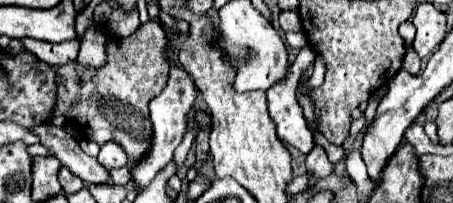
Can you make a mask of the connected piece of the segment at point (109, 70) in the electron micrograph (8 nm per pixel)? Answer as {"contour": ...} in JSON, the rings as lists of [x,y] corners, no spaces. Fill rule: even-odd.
{"contour":[[[147,22],[141,24],[131,36],[127,38],[109,38],[107,36],[107,62],[101,68],[91,68],[83,66],[77,60],[63,64],[63,66],[53,66],[57,72],[57,98],[55,98],[55,116],[65,116],[73,124],[77,124],[85,134],[85,138],[97,142],[103,146],[109,140],[119,142],[127,154],[129,160],[139,160],[149,148],[151,142],[151,122],[149,122],[149,102],[167,86],[167,76],[169,76],[169,64],[165,58],[165,46],[167,46],[167,34],[163,32],[159,22]],[[69,80],[73,80],[75,88],[69,86]]]}

